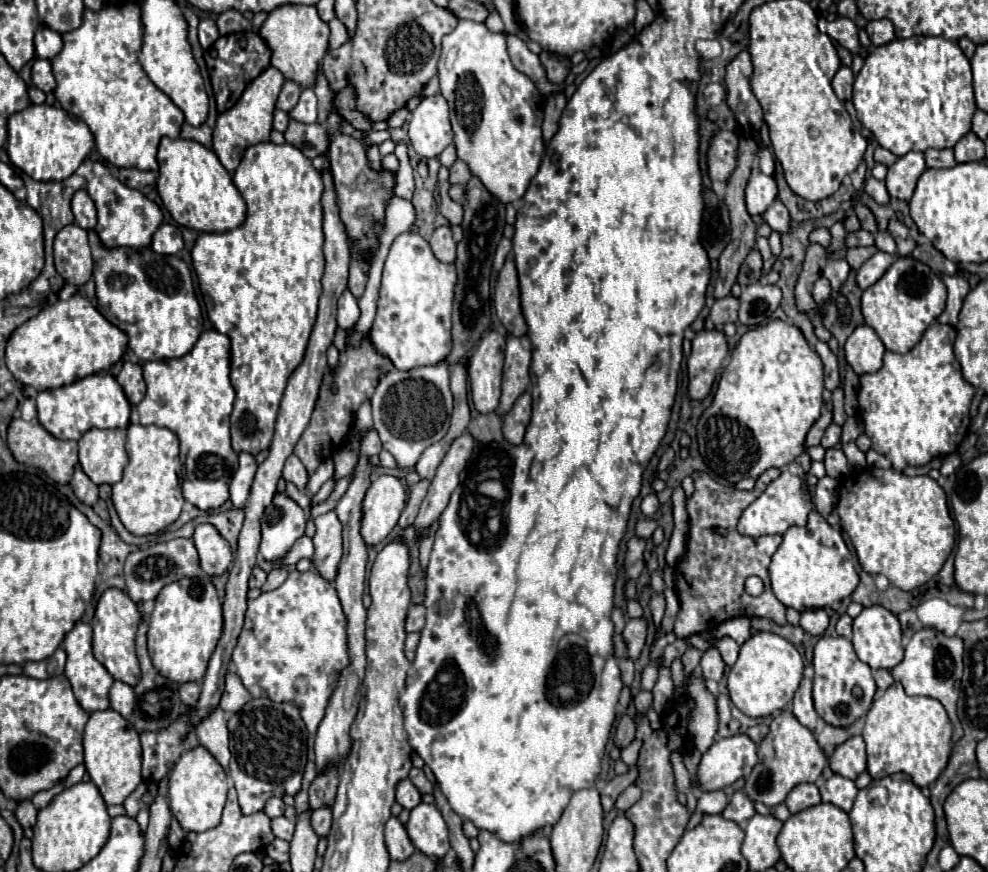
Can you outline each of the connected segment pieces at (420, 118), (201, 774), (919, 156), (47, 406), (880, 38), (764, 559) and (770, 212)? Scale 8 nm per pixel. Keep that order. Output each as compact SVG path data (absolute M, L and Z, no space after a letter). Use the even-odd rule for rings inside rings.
M441 94L421 100L411 112L409 140L415 152L425 158L437 158L453 142L449 104Z
M195 746L193 750L181 754L181 758L175 762L175 766L169 772L169 782L167 782L169 806L185 832L205 832L209 828L215 828L215 824L219 824L221 820L221 812L227 800L227 790L229 782L223 766L203 746Z
M909 152L909 154L897 158L897 162L889 168L889 174L885 178L889 196L899 198L899 200L909 200L913 196L919 176L925 172L925 168L927 166L925 166L923 152Z
M93 374L73 384L39 392L37 396L39 422L59 440L79 440L91 428L127 428L131 402L121 384L111 374Z
M887 18L881 20L869 20L869 24L865 26L869 38L871 38L871 46L883 46L891 40L895 40L895 32L893 32L893 24Z
M769 468L763 476L759 476L757 484L753 490L737 490L731 486L721 486L715 482L711 476L705 472L693 472L691 478L695 482L695 492L687 500L687 512L689 512L689 540L687 540L687 554L685 558L677 564L675 568L675 584L677 584L677 594L681 600L681 610L675 620L675 636L677 638L689 638L693 634L711 630L713 626L735 618L735 616L761 616L769 618L777 624L787 624L785 620L785 606L775 598L771 592L771 582L769 582L769 562L777 546L781 544L781 536L759 536L759 538L749 538L741 536L735 530L735 522L739 520L743 508L751 504L757 496L763 494L767 484L775 480L781 472L777 468ZM721 526L727 530L725 536L715 534L711 528ZM747 576L759 576L765 584L765 590L761 596L749 596L743 588Z
M775 200L765 212L763 212L763 220L777 232L787 232L789 230L789 222L791 222L791 216L789 216L789 210L783 206L781 200Z

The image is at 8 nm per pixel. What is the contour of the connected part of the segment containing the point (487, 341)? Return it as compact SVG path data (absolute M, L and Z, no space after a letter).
M491 330L475 346L469 358L471 394L477 412L487 414L497 408L501 398L501 372L505 358L505 338Z

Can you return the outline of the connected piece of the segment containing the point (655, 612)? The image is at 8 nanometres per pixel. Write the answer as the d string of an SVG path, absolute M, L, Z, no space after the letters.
M651 594L649 608L651 608L653 624L655 624L655 626L659 626L661 618L663 618L663 612L665 612L665 596L663 596L663 594Z

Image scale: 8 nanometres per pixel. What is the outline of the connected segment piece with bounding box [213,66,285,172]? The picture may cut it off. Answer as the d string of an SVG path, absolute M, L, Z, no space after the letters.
M269 66L255 80L251 80L251 84L247 84L241 98L229 110L219 114L215 130L213 130L213 150L219 156L219 160L227 172L233 172L239 166L243 152L251 144L259 144L263 140L269 140L273 110L275 110L275 102L277 102L283 82L285 82L285 76L277 68Z

